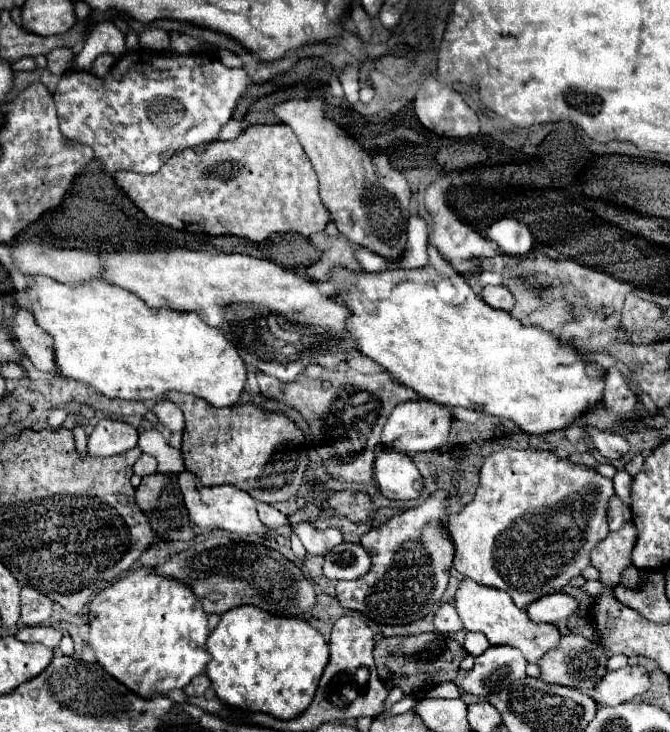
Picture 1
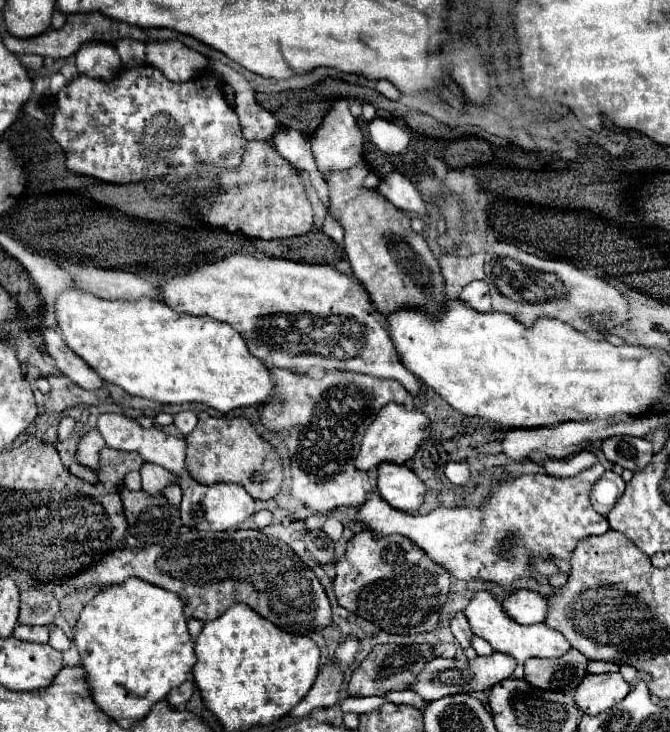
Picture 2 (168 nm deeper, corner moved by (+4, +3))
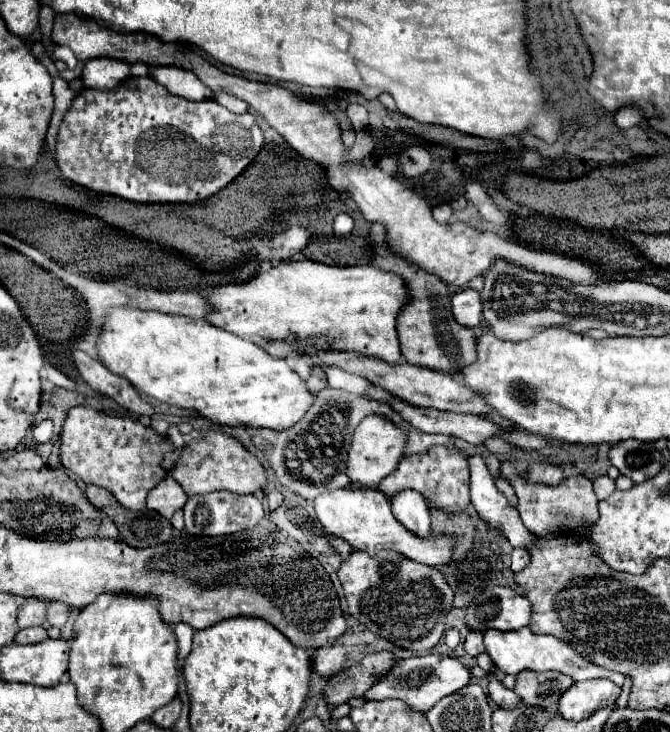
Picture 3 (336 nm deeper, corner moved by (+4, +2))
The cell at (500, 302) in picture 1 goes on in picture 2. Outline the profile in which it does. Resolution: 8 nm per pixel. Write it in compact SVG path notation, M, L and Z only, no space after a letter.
M485 280L467 284L459 296L471 308L475 308L479 312L491 312L491 294L489 294L489 288L487 288L487 282Z

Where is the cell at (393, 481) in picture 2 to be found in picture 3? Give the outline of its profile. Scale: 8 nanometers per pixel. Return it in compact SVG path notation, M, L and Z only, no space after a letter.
M401 491L397 497L391 499L393 515L401 525L405 525L413 535L425 539L431 535L431 517L429 505L421 493L415 491Z

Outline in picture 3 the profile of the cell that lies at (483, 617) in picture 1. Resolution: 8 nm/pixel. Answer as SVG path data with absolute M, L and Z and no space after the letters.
M523 627L519 631L497 631L497 629L489 629L483 633L485 635L485 647L487 653L493 657L497 669L501 669L503 673L511 673L517 675L525 669L529 671L557 671L563 675L569 675L573 681L585 681L585 679L595 679L595 677L603 677L603 679L611 679L613 683L617 683L619 687L623 687L623 675L597 667L591 661L585 661L581 655L577 655L571 645L555 639L553 635L535 635L531 633L529 627Z

